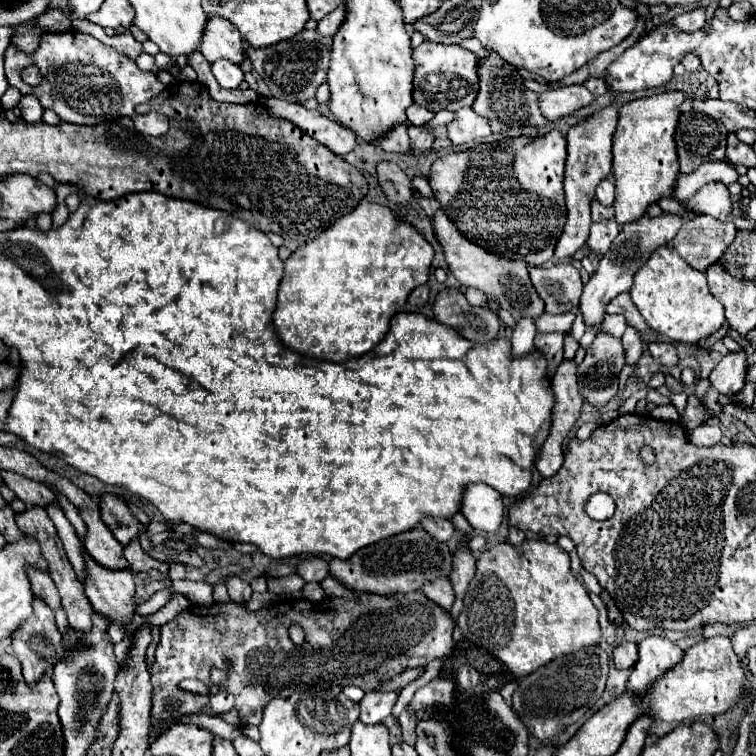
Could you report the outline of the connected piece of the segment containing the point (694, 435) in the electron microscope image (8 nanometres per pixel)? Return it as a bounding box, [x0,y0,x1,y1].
[689,424,723,446]

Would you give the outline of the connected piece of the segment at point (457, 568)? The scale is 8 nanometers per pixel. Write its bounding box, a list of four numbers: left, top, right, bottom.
[449,546,475,620]

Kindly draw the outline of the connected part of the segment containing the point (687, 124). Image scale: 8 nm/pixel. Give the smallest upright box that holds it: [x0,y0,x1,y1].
[675,110,727,174]

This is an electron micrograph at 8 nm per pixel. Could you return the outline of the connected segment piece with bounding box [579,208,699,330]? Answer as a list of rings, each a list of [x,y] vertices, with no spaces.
[[[683,208],[681,214],[669,214],[669,212],[663,212],[661,216],[657,218],[651,218],[651,216],[641,216],[639,220],[633,220],[633,222],[627,222],[621,226],[621,232],[619,236],[613,240],[611,248],[607,254],[603,254],[603,258],[599,260],[599,266],[597,270],[591,274],[589,282],[585,284],[583,288],[583,296],[581,296],[581,304],[579,304],[579,310],[583,312],[583,318],[585,318],[585,324],[589,326],[595,326],[599,330],[599,322],[603,320],[605,316],[605,306],[609,304],[611,298],[615,298],[617,294],[621,292],[629,292],[631,290],[631,284],[633,284],[633,274],[647,262],[647,258],[663,244],[669,244],[679,228],[691,220],[695,220],[699,214],[697,212],[689,212],[687,208]]]

